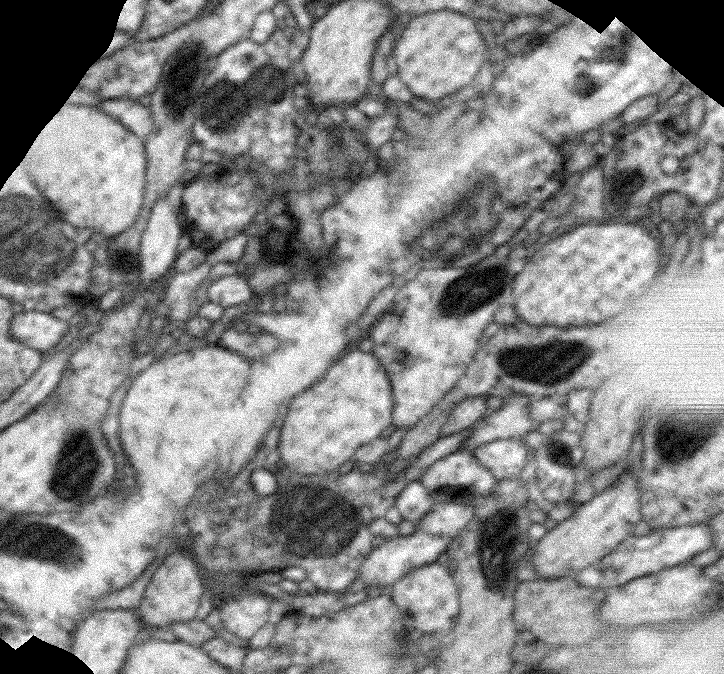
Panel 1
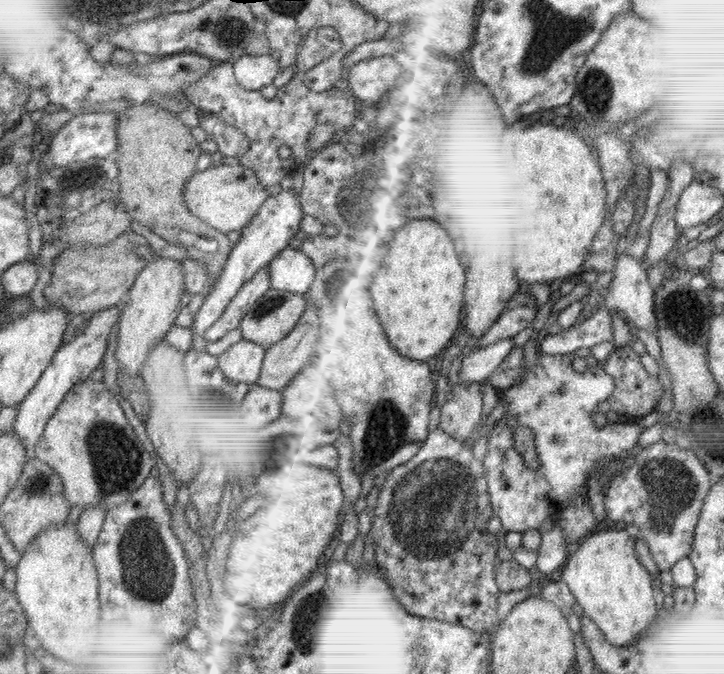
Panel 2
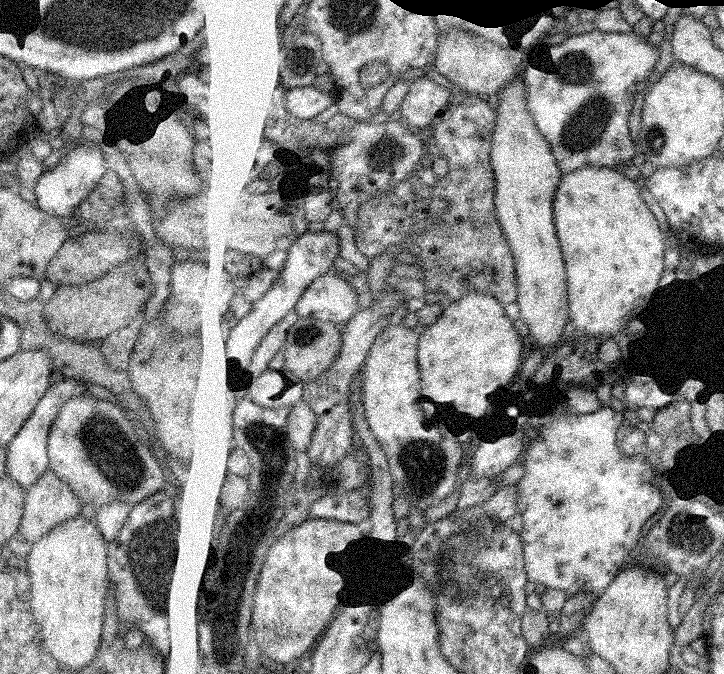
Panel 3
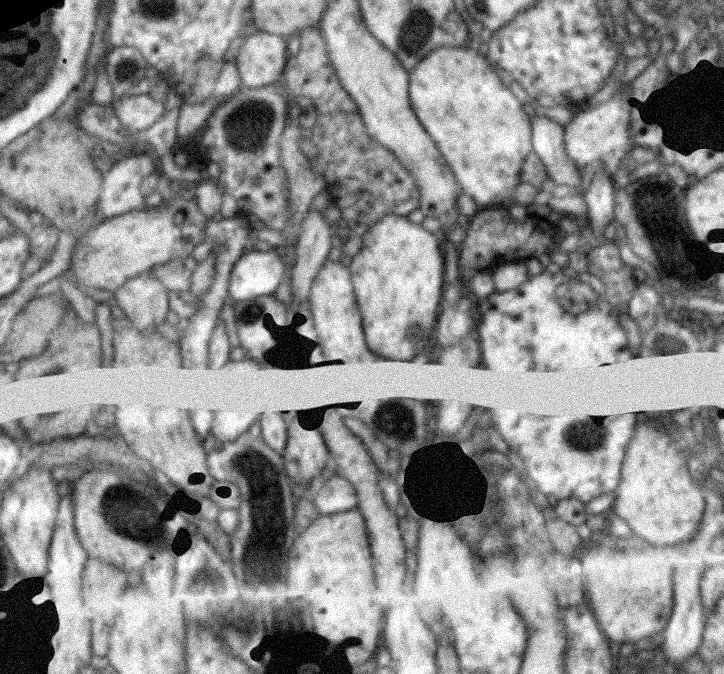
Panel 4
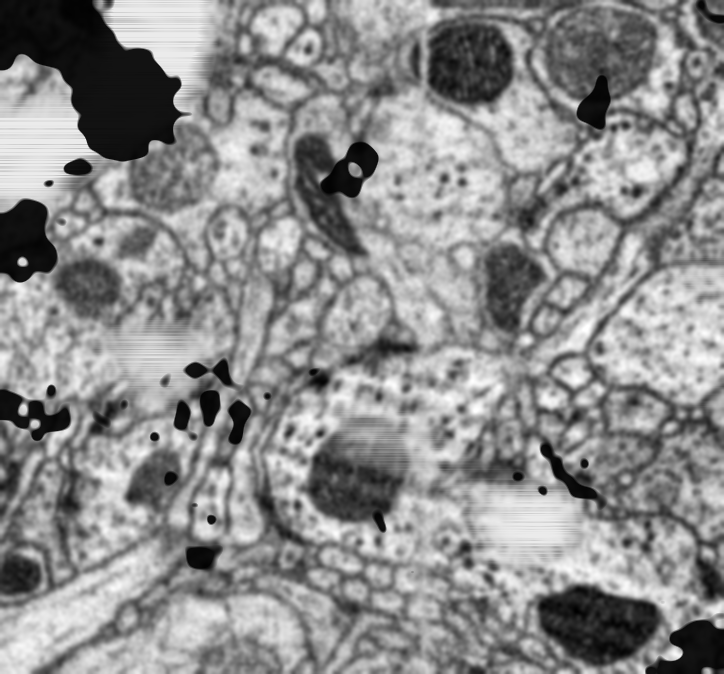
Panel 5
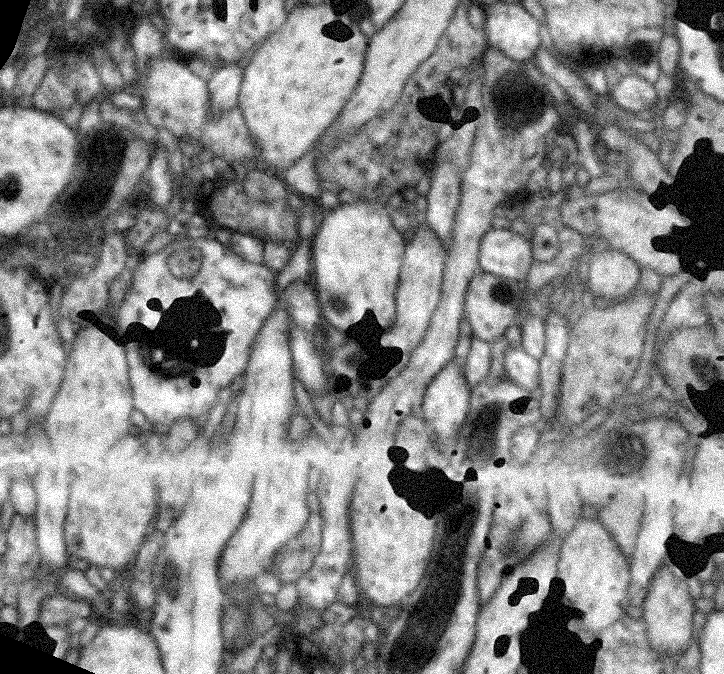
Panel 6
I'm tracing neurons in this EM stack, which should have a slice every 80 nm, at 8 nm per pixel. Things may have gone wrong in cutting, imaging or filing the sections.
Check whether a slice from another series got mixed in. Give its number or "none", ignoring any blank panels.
5

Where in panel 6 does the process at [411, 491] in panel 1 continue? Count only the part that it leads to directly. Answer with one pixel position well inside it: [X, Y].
[504, 253]

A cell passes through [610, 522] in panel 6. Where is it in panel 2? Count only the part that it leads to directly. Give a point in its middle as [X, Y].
[37, 501]

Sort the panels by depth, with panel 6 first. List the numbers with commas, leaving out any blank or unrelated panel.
6, 4, 3, 2, 1

